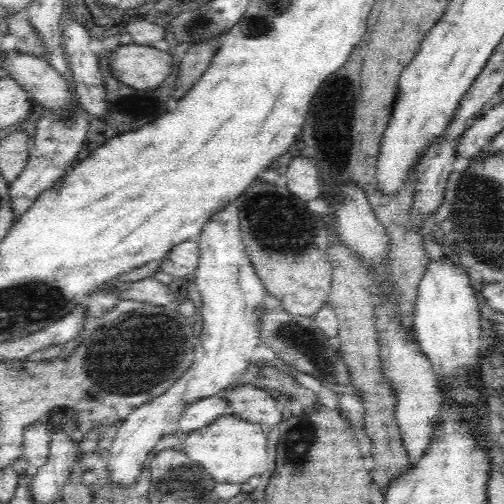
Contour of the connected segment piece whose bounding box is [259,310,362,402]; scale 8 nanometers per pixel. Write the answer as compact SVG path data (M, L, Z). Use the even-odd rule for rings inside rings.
M262 311L259 315L261 322L260 344L274 351L284 365L289 365L300 373L321 376L320 381L326 389L333 393L352 393L359 402L362 402L361 393L350 383L350 374L347 365L339 353L328 347L328 338L318 329L312 317L296 316L285 311Z

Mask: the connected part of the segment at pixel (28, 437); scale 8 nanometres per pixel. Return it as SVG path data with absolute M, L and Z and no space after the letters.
M36 421L23 432L23 456L28 465L28 476L36 474L48 462L51 424Z

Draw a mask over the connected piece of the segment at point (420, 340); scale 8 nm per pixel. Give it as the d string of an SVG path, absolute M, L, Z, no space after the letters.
M444 258L429 262L419 282L416 297L416 310L413 314L417 344L422 353L435 370L438 384L444 384L444 393L448 401L462 407L463 412L472 416L472 426L478 430L479 445L490 452L496 442L490 436L492 414L487 398L483 398L483 390L478 384L478 372L483 360L480 346L481 325L480 309L478 309L476 292L468 278L467 269Z

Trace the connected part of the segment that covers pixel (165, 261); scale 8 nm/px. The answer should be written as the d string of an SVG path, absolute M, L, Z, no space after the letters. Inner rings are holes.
M196 239L177 244L159 262L159 271L185 280L193 276L199 263L199 243Z

